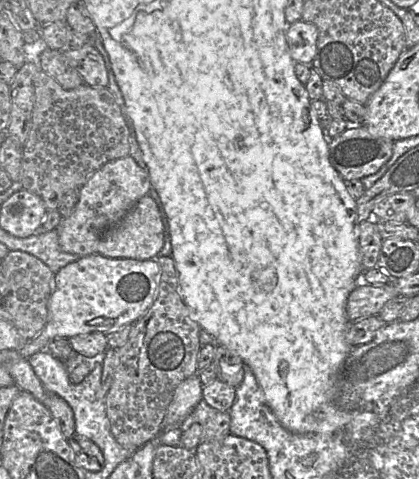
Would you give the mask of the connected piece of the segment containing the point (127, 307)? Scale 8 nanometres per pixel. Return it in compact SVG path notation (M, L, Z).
M98 253L80 257L78 260L67 264L66 266L61 268L57 273L54 274L53 291L51 293L48 302L48 318L45 327L35 338L31 340L27 340L27 342L20 349L12 349L12 350L19 350L22 358L27 359L29 356L33 354L46 350L48 343L54 338L70 339L73 336L88 334L93 332L108 334L111 332L118 331L121 328L125 327L126 325L133 325L133 323L136 322L140 317L142 317L153 304L156 298L157 288L160 282L160 275L161 275L161 267L156 259L137 260L137 259L126 259L126 258L110 258Z

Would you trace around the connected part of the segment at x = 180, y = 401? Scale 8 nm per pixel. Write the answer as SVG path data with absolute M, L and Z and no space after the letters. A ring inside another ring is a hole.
M198 375L183 380L176 388L173 399L162 421L162 430L178 427L181 421L203 399L203 385Z

